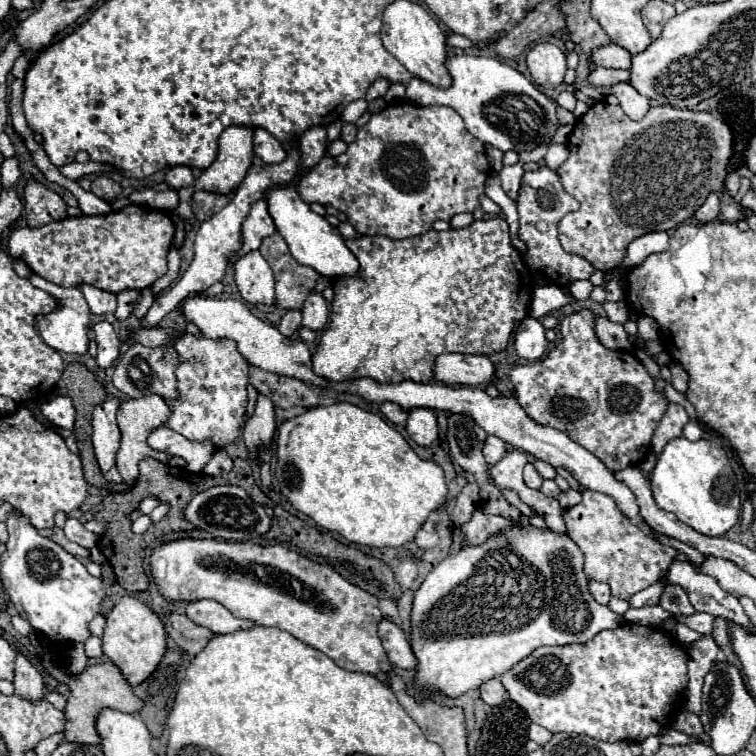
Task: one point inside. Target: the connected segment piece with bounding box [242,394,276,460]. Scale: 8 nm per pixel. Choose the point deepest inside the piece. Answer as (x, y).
(259, 428)

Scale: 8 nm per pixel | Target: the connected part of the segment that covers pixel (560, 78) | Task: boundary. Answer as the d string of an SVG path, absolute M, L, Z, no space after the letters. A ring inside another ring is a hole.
M540 42L532 46L532 50L526 56L526 62L532 78L538 84L542 86L550 84L556 88L564 82L564 74L568 66L566 66L566 54L558 46L550 42Z

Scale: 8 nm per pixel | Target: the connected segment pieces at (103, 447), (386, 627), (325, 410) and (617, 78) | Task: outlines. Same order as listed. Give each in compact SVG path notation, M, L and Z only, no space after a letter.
M120 398L104 400L92 414L92 444L96 452L96 460L102 472L108 472L116 462L116 452L120 448L120 428L116 422L116 412L120 408Z
M382 620L378 626L378 636L382 640L382 646L384 646L392 666L406 668L406 670L416 668L416 656L410 648L410 642L408 642L406 634L402 632L402 628L398 628L394 622Z
M348 402L308 408L304 414L286 420L278 430L276 458L274 480L288 502L318 526L362 546L398 548L412 542L428 514L438 510L448 496L444 472L434 460L420 458L382 416Z
M598 68L594 72L590 72L588 76L590 84L594 86L602 86L602 88L608 88L616 82L628 82L630 80L630 72L628 70L608 70L608 68Z

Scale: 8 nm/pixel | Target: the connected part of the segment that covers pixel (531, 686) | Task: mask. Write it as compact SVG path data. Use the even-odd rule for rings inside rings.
M624 624L614 630L596 634L586 644L566 646L542 646L530 656L520 660L508 672L502 674L502 684L532 722L548 728L552 734L586 734L602 742L644 742L648 736L659 735L671 725L670 716L678 708L679 700L688 686L688 654L680 642L666 636L658 628Z

